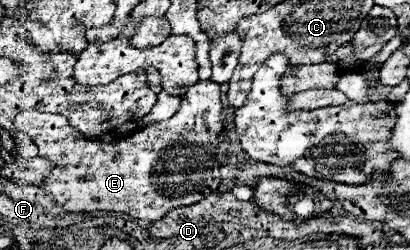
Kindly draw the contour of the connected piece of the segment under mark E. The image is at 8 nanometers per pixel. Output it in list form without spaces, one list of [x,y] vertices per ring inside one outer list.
[[[198,82],[188,88],[180,110],[156,124],[122,134],[114,142],[80,138],[64,116],[26,110],[20,114],[24,132],[36,142],[40,156],[54,164],[40,188],[66,212],[122,212],[132,218],[156,222],[170,210],[196,204],[220,184],[216,158],[222,132],[220,86]]]

